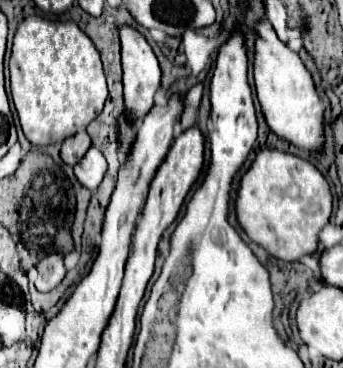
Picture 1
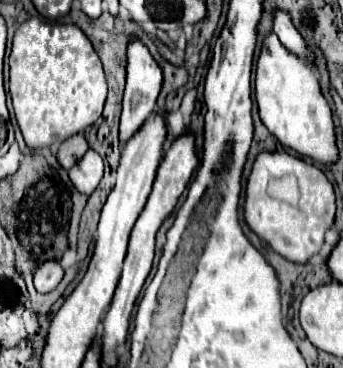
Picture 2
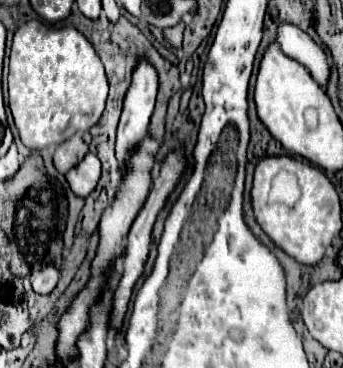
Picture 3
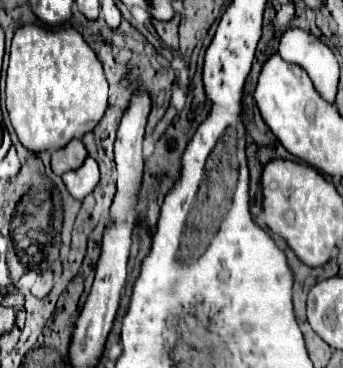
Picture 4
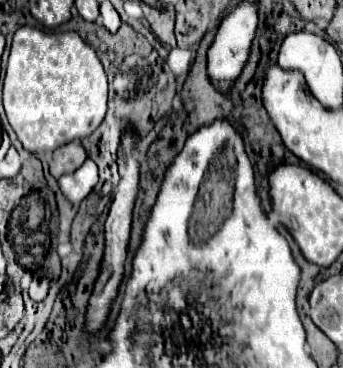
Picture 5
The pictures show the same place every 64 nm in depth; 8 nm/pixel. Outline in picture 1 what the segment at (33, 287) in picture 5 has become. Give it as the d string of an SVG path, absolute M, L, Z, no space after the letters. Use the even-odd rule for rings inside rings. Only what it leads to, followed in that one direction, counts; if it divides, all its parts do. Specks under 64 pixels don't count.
M50 254L46 256L40 264L38 264L38 278L36 278L36 288L40 292L50 292L54 290L62 278L64 278L66 270L62 264L62 254Z

